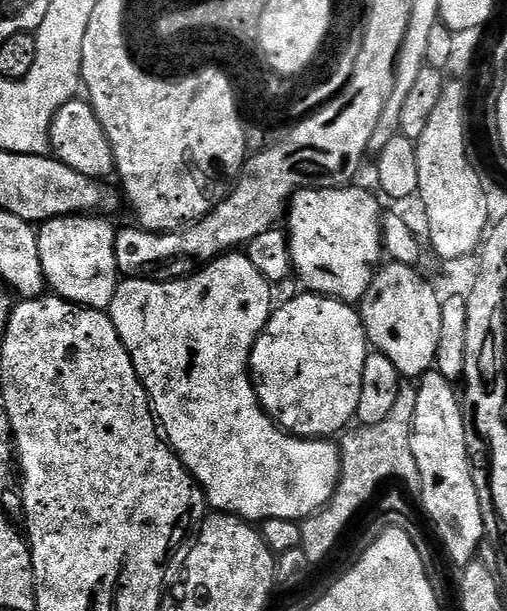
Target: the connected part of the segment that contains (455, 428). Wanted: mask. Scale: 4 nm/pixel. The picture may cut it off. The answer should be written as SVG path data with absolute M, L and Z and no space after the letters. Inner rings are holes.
M437 371L426 372L417 384L417 414L411 427L411 449L413 458L417 458L417 470L421 474L419 489L423 495L423 511L429 524L435 527L447 556L458 566L466 566L476 559L479 543L485 540L483 515L479 501L480 485L475 485L475 476L471 473L471 456L467 453L469 425L463 415L460 393L452 381L447 380Z

